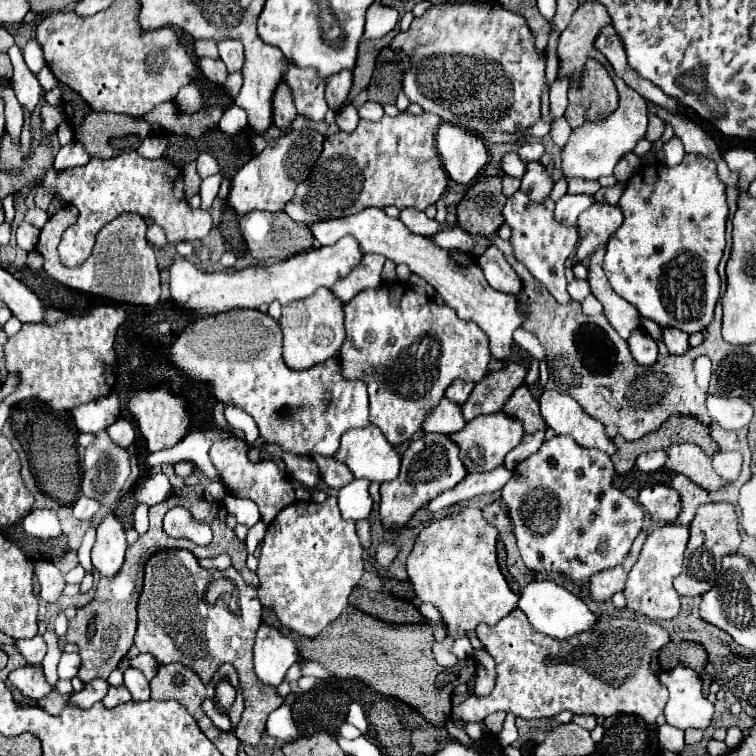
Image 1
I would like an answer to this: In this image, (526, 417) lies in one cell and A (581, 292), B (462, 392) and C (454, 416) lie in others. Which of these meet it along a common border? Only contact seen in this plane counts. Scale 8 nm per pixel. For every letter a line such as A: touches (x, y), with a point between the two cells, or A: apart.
A: apart
B: apart
C: apart

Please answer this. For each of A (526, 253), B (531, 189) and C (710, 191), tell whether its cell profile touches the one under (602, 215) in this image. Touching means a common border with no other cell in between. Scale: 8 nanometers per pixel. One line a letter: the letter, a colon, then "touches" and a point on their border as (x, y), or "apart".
A: touches (577, 242)
B: apart
C: touches (619, 225)

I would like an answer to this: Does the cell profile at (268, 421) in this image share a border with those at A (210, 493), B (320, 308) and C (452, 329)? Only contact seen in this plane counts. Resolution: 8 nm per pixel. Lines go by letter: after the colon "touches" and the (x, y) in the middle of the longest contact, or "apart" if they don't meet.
A: apart
B: touches (287, 364)
C: touches (365, 386)

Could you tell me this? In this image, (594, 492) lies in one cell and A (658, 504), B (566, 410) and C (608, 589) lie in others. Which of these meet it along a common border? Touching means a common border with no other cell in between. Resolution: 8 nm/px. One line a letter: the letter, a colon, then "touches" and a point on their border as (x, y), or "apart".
A: touches (641, 506)
B: touches (582, 446)
C: touches (619, 563)

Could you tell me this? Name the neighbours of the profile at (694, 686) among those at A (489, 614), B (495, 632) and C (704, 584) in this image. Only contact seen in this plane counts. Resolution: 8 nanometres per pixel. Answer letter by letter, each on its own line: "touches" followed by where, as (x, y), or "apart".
A: apart
B: touches (668, 694)
C: apart

